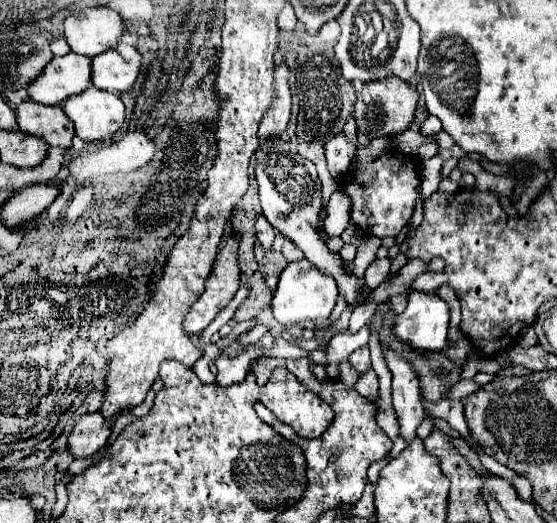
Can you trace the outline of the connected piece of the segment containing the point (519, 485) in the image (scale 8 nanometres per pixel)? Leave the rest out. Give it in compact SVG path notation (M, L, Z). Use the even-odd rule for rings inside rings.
M520 476L519 478L513 480L514 488L518 492L520 498L526 501L530 501L533 494L532 485L528 481L528 479Z

